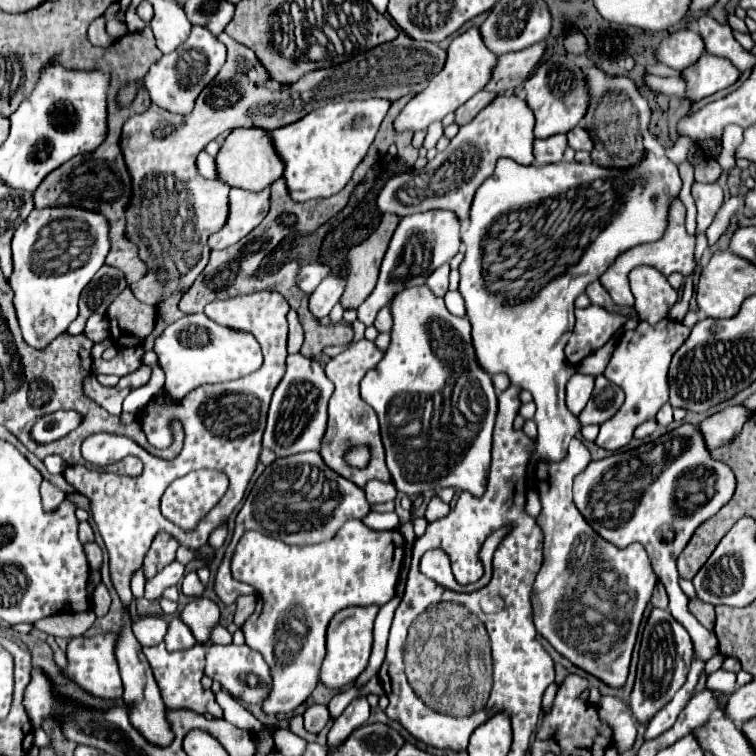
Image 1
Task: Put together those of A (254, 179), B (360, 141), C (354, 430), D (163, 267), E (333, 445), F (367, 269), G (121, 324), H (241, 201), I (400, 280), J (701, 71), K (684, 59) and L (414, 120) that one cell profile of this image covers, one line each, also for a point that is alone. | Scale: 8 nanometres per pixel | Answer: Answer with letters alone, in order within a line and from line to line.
A
B
C E
D
F
G
H
I
J
K
L

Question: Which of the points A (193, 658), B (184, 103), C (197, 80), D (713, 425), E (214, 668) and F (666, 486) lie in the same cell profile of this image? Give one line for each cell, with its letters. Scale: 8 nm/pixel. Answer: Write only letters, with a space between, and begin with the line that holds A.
A
B C
D
E
F

